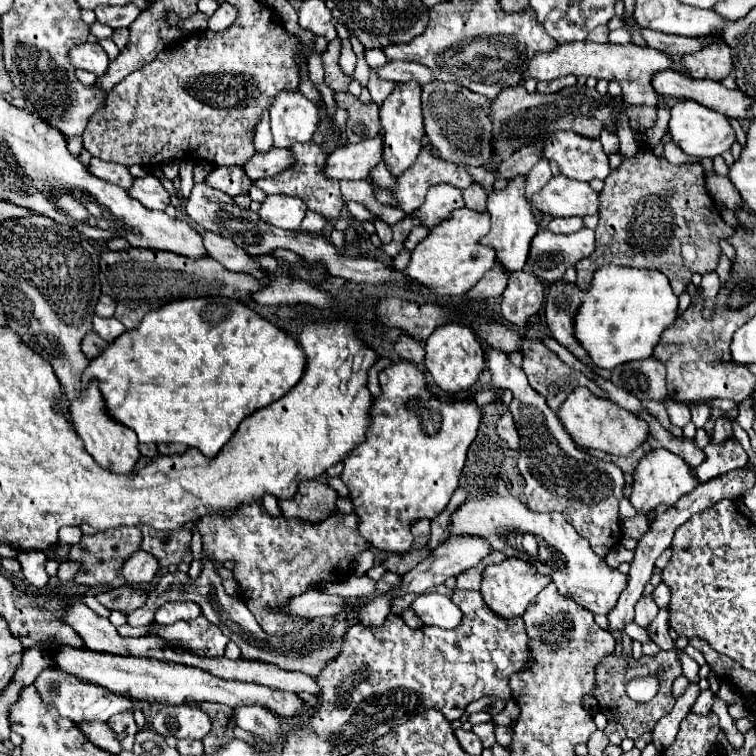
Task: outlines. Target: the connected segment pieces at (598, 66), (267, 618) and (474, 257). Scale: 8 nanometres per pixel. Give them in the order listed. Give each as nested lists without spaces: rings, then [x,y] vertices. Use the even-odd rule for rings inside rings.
[[[578,41],[578,43],[562,43],[556,51],[552,53],[538,53],[526,71],[528,77],[534,77],[536,81],[550,81],[558,79],[564,75],[584,75],[584,77],[596,77],[596,79],[606,79],[606,81],[616,81],[622,87],[623,102],[628,105],[649,105],[658,107],[660,99],[658,93],[654,91],[652,77],[664,69],[672,69],[674,61],[652,47],[640,47],[636,43],[626,43],[626,45],[600,45],[600,43],[590,43],[590,41]]]
[[[244,505],[242,509],[238,509],[238,513],[234,513],[234,517],[230,517],[230,521],[222,521],[222,517],[202,517],[200,521],[190,525],[190,531],[196,529],[202,535],[204,553],[214,565],[222,565],[228,559],[236,563],[234,579],[240,585],[240,597],[256,617],[258,625],[272,635],[290,635],[304,629],[310,623],[310,619],[286,613],[284,607],[288,599],[306,593],[310,587],[320,589],[328,583],[336,583],[350,577],[354,557],[370,547],[370,543],[358,533],[358,523],[360,523],[358,515],[334,513],[332,517],[328,517],[318,525],[302,525],[300,521],[274,519],[266,513],[262,505]]]
[[[468,207],[454,209],[454,213],[440,225],[430,229],[430,235],[416,245],[412,251],[410,265],[404,269],[420,285],[428,287],[422,291],[424,297],[442,297],[442,295],[462,295],[470,291],[496,263],[496,251],[488,245],[482,245],[480,239],[490,231],[490,213],[472,211]]]

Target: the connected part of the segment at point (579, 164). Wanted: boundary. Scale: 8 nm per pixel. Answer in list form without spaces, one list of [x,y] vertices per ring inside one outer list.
[[[548,133],[542,141],[546,141],[544,155],[556,161],[566,177],[578,181],[608,177],[608,157],[598,139],[580,137],[576,133]]]

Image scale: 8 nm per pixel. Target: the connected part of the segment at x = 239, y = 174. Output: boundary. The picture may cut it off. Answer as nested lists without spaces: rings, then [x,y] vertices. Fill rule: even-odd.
[[[216,167],[208,175],[206,183],[210,187],[214,187],[214,189],[220,189],[220,191],[228,193],[230,197],[248,193],[248,189],[252,187],[252,181],[246,175],[244,167]]]

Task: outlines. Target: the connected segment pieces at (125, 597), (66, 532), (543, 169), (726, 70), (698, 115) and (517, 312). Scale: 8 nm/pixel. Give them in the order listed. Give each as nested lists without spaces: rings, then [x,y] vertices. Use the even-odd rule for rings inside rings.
[[[120,585],[114,589],[108,589],[104,593],[98,593],[96,599],[108,607],[108,609],[118,609],[122,613],[132,613],[134,609],[142,607],[148,599],[148,593],[140,587],[130,587],[130,585]]]
[[[64,527],[62,531],[58,531],[58,543],[60,545],[74,545],[78,543],[82,537],[80,527]]]
[[[540,161],[538,165],[534,165],[534,169],[530,169],[530,173],[526,175],[526,197],[532,197],[534,193],[538,193],[548,181],[550,181],[552,173],[548,167],[548,161]]]
[[[714,43],[706,49],[700,49],[698,53],[682,57],[682,65],[686,67],[690,77],[712,79],[712,81],[722,81],[734,69],[732,51],[724,43]]]
[[[678,101],[674,107],[672,107],[672,117],[670,117],[670,133],[672,133],[672,139],[680,145],[680,149],[686,153],[686,155],[692,155],[692,157],[698,157],[698,159],[714,159],[716,155],[722,155],[724,151],[728,151],[732,147],[732,143],[736,141],[736,133],[730,125],[730,119],[716,111],[716,109],[710,109],[710,107],[704,107],[696,101]]]
[[[514,271],[510,275],[506,293],[502,295],[502,317],[516,327],[528,323],[528,319],[540,311],[546,299],[544,285],[528,271]]]

